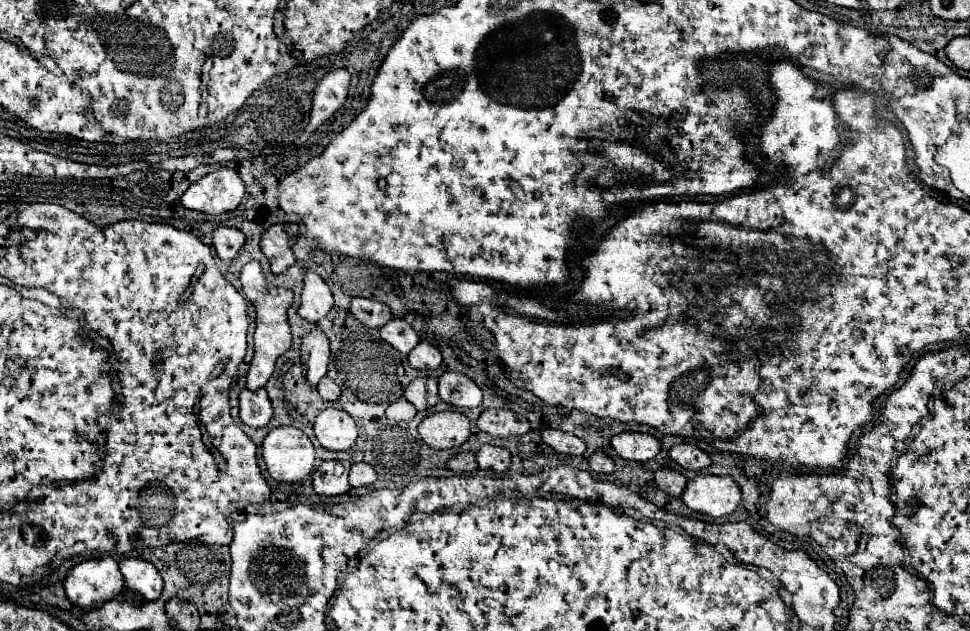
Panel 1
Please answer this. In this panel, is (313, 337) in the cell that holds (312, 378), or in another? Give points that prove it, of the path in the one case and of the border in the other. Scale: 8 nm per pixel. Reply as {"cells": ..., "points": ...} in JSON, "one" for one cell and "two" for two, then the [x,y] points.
{"cells":"one","points":[[315,358]]}

